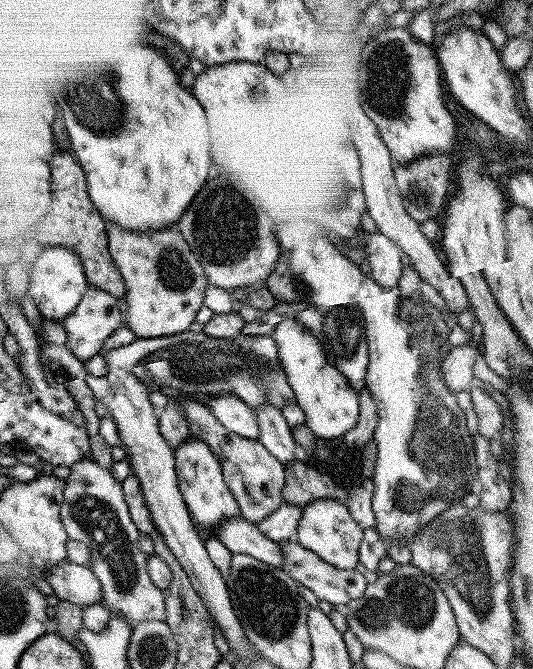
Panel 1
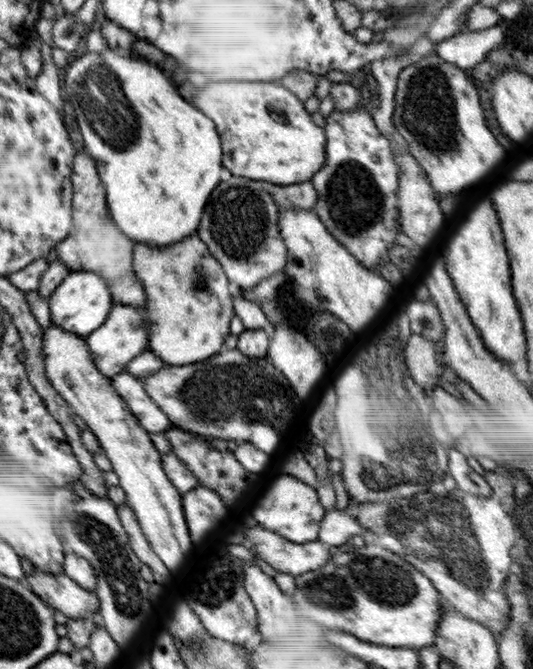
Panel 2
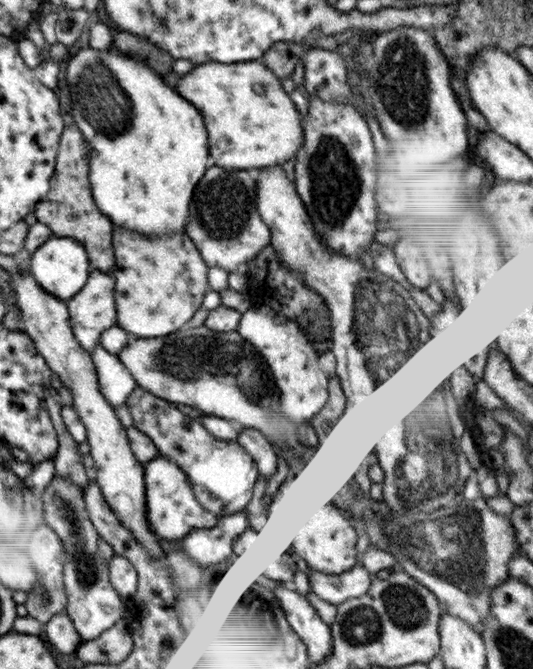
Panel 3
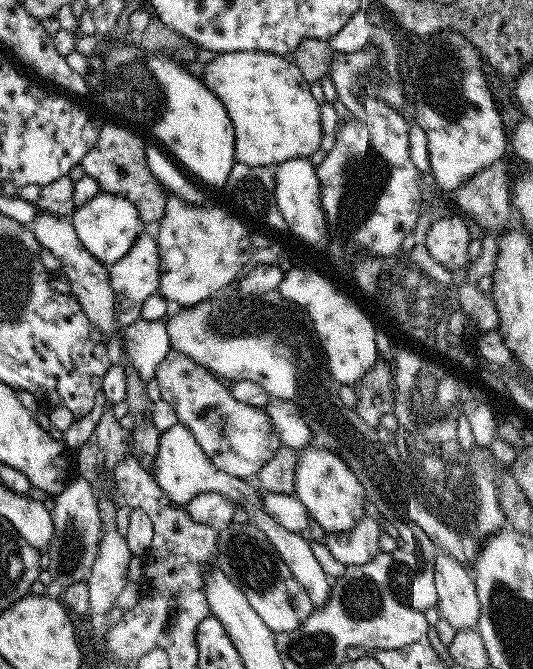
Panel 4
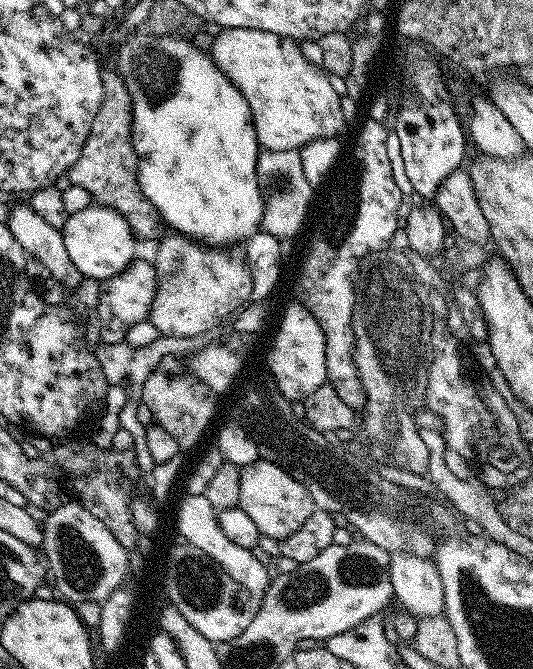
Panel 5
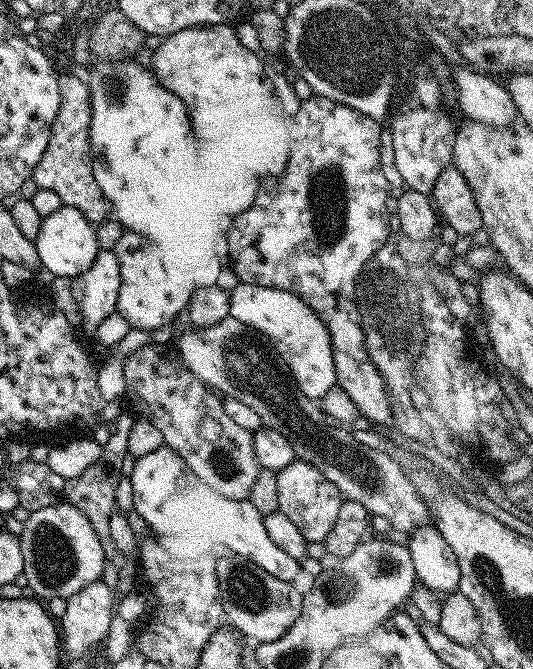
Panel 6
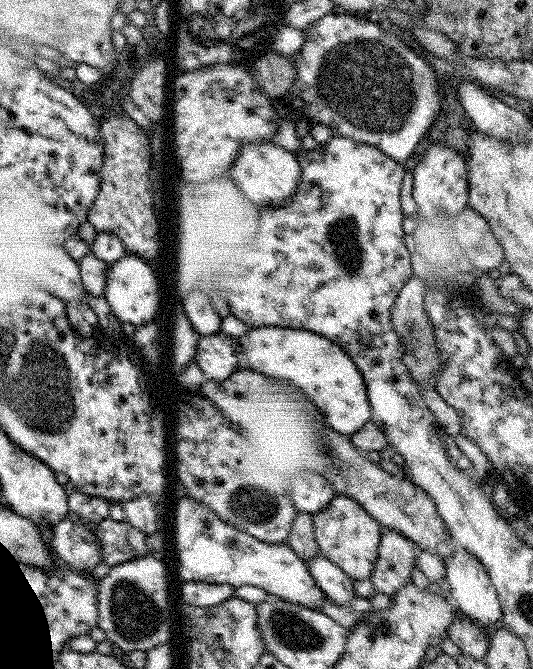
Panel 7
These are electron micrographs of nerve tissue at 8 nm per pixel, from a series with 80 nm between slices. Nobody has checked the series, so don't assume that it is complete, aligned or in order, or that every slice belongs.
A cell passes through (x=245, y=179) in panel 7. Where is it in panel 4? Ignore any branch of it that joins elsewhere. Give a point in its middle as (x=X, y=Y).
(x=298, y=193)

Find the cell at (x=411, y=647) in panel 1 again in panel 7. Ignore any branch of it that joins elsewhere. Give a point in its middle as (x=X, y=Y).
(x=390, y=642)

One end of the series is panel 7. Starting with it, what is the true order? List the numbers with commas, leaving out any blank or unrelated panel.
7, 6, 5, 4, 3, 2, 1

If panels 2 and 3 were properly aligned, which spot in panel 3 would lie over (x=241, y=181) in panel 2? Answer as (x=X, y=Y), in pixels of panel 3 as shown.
(x=228, y=170)

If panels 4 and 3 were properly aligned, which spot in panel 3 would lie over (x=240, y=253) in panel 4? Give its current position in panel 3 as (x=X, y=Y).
(x=193, y=296)

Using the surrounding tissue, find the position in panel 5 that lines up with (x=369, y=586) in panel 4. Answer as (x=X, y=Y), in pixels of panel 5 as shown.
(x=317, y=575)

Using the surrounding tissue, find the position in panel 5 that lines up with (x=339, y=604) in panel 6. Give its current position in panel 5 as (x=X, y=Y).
(x=300, y=608)

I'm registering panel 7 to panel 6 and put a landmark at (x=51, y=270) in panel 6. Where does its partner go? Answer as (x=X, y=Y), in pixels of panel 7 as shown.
(x=119, y=321)

